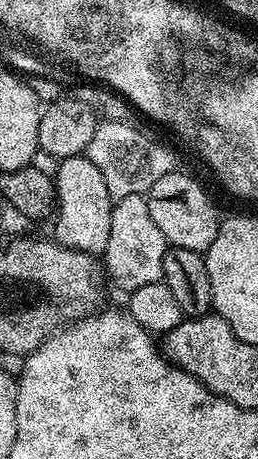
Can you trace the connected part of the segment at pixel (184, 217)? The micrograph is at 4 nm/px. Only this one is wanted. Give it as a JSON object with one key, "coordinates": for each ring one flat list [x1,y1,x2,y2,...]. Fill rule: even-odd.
{"coordinates":[[173,168,169,174,154,183,154,188,148,190,146,197,150,204,150,216,154,219,154,224,158,224,169,247,190,248,190,252,204,254,210,244,214,244,222,214,216,211,207,188,198,179,183,174,180,168]]}

